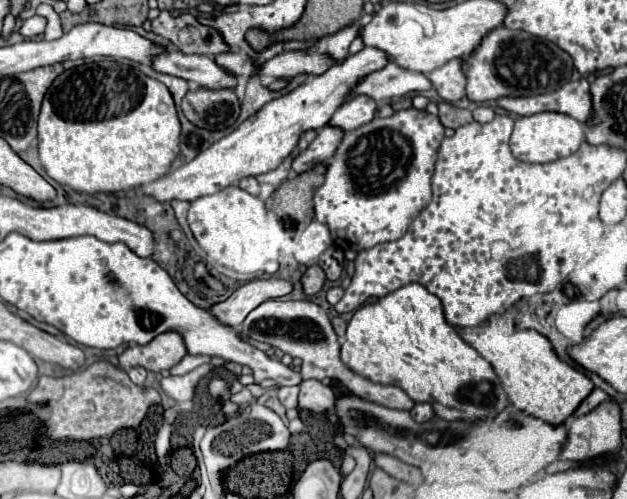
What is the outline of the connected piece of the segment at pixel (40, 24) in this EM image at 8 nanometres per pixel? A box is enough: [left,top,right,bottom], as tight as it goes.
[20,16,46,38]

